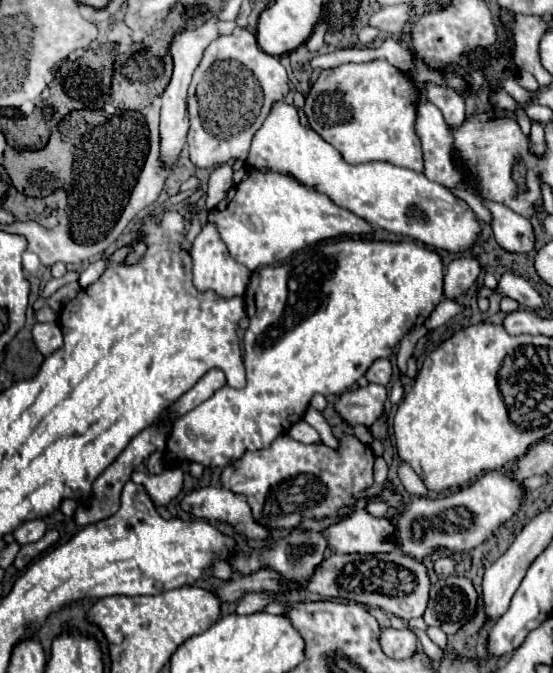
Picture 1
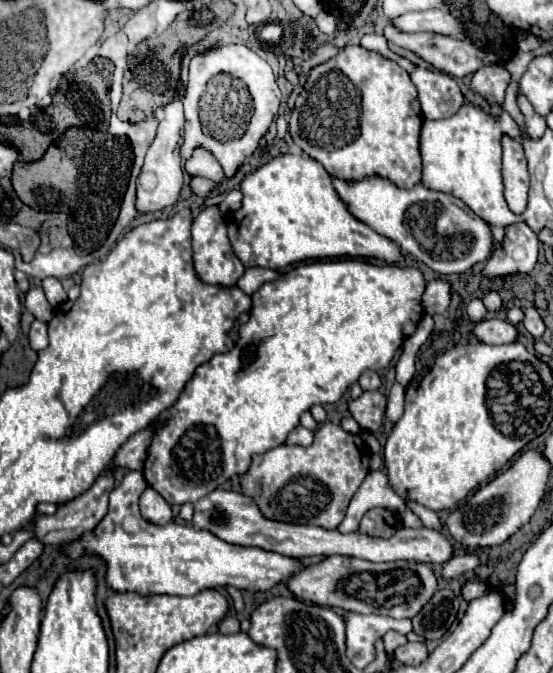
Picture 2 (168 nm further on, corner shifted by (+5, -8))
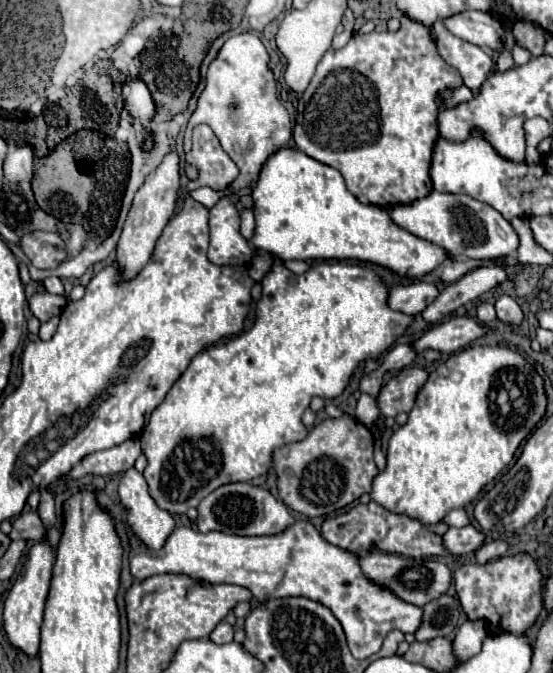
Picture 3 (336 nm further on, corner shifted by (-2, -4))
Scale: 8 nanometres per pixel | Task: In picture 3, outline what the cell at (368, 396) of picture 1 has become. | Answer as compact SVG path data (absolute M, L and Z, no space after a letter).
M409 366L393 376L379 392L377 404L383 416L397 416L399 412L409 412L415 404L419 388L427 382L429 374L423 368Z

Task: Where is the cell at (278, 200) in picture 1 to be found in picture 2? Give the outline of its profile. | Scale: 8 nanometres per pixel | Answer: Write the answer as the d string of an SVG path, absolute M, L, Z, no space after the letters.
M280 154L252 172L242 180L244 184L244 200L238 208L238 214L228 220L228 236L232 240L232 250L238 260L246 266L260 266L282 270L294 262L312 260L312 258L338 258L338 256L364 256L364 258L380 258L386 262L400 262L400 248L388 238L374 232L364 222L356 220L344 206L344 202L334 192L332 180L324 166L310 156L304 158L300 154Z

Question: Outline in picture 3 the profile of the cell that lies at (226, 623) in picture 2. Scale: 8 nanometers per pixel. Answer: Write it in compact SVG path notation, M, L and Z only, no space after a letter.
M219 622L217 628L211 632L211 642L215 644L227 644L233 640L233 628L227 622Z

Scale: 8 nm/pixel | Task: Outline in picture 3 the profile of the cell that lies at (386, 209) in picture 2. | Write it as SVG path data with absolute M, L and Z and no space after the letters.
M433 190L429 196L415 200L413 204L387 208L393 222L411 234L443 246L453 258L477 258L493 260L513 254L519 248L519 236L509 220L505 220L495 208L473 200L465 194L443 194Z

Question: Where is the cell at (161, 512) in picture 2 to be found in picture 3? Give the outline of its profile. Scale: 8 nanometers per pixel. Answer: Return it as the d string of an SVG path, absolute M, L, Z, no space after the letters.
M129 468L119 482L121 506L127 510L127 526L151 550L163 548L169 534L175 530L175 520L169 512L159 510L149 496L143 474Z

